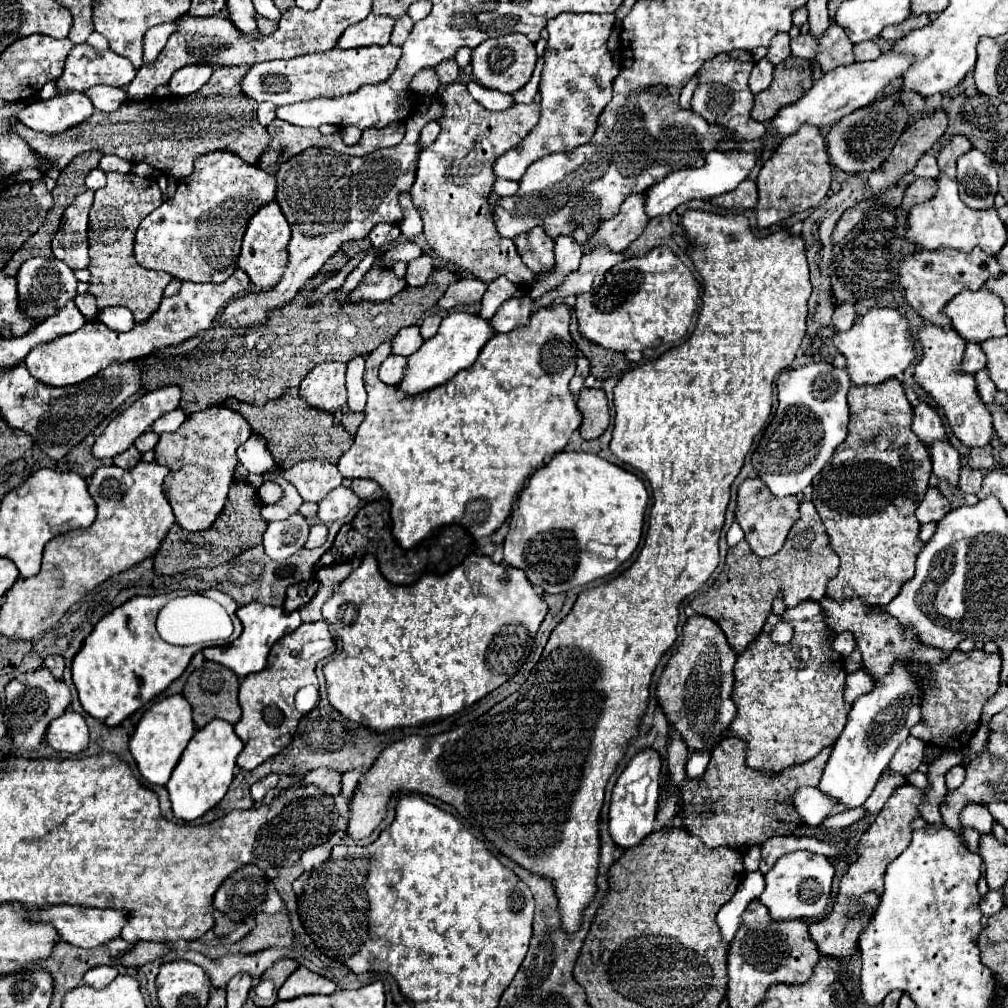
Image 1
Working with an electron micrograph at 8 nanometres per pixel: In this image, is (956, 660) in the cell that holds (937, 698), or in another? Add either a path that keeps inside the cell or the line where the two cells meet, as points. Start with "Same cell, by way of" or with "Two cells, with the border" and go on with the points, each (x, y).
Same cell, by way of (941, 696), (943, 683)

